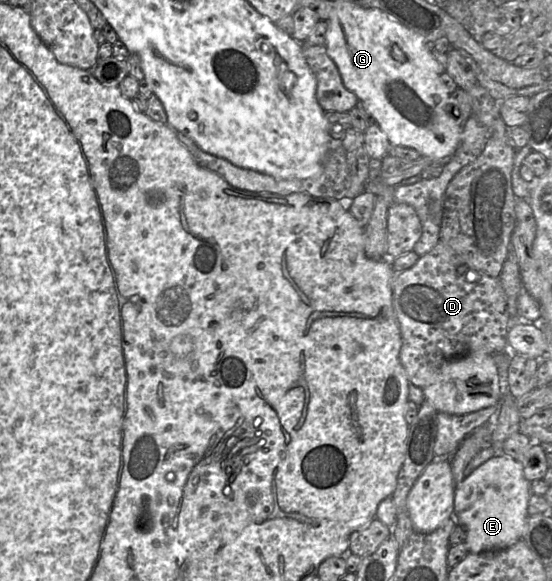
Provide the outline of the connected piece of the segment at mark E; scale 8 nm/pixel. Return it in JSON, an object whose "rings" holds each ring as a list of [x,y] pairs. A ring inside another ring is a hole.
{"rings":[[[502,452],[478,466],[455,487],[454,518],[466,531],[465,543],[470,553],[482,553],[508,548],[523,539],[528,518],[529,481],[523,474],[522,464]]]}

